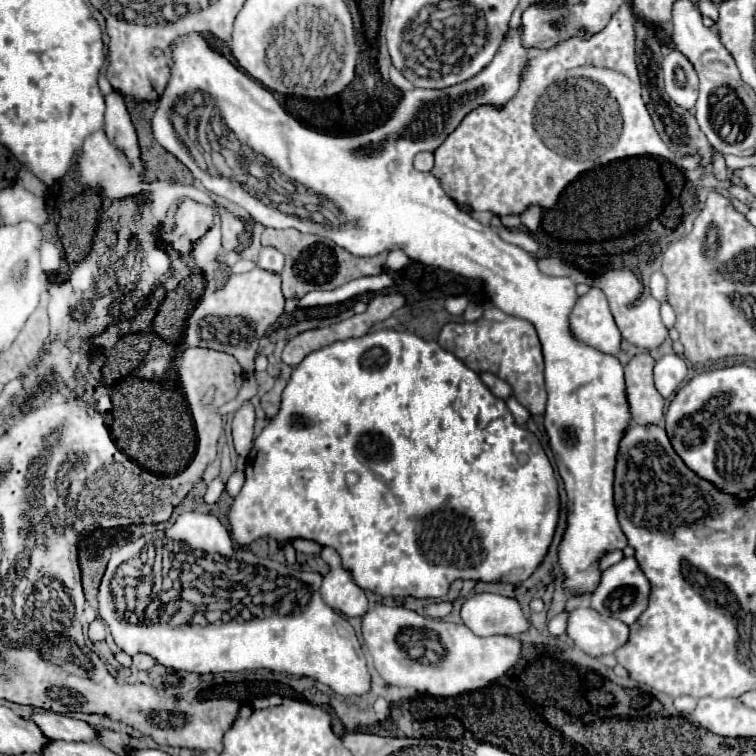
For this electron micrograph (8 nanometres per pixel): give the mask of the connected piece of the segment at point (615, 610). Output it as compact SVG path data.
M623 558L619 564L615 564L603 572L601 584L591 594L591 608L603 616L617 618L617 620L631 626L641 616L641 612L645 610L645 606L649 602L649 594L651 594L649 580L645 578L637 560L635 558Z

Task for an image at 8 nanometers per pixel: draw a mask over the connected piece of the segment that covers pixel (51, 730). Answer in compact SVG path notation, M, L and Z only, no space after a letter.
M43 712L31 716L31 720L43 730L45 736L53 740L65 740L65 742L97 742L99 732L91 728L83 720L69 718L65 714L55 712Z

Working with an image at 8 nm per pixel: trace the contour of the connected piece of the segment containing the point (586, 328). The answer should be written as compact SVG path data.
M591 288L577 300L569 314L569 330L587 346L603 354L617 356L621 350L621 332L613 322L607 298L599 288Z

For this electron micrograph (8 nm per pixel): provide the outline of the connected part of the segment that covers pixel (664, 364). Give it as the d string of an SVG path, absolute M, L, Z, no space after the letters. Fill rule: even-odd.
M669 354L655 364L655 388L661 394L673 394L687 376L687 364L677 354Z

